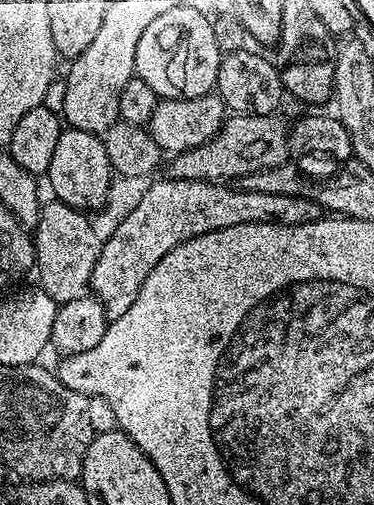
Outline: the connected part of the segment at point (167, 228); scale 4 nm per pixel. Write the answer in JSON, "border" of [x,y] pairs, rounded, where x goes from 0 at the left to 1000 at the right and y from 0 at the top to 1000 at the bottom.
{"border":[[[471,350],[433,356],[406,356],[406,366],[374,386],[372,400],[332,426],[329,440],[297,463],[283,463],[270,505],[259,513],[259,529],[249,529],[241,578],[275,602],[289,630],[305,632],[334,624],[334,616],[356,608],[356,592],[366,592],[377,560],[398,552],[398,537],[409,537],[409,529],[420,529],[420,521],[441,513],[441,505],[452,505],[452,497],[463,497],[463,489],[473,489],[487,477],[503,477],[527,465],[548,465],[559,457],[628,450],[644,442],[727,438],[743,446],[802,446],[818,438],[850,438],[869,422],[848,402],[805,394],[794,386],[717,386],[711,378],[666,378],[618,362],[572,358],[519,358]]]}

